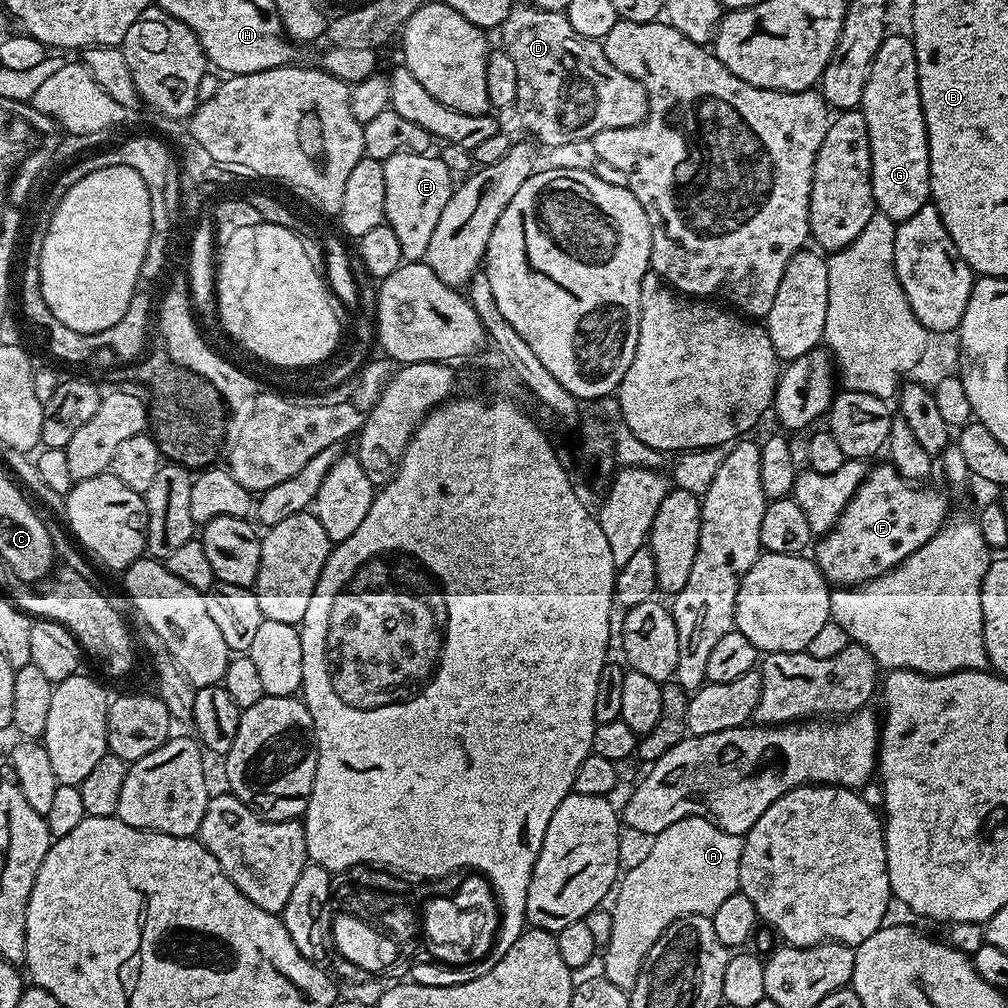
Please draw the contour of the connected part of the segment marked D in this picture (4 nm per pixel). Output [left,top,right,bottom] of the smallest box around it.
[498,6,648,149]

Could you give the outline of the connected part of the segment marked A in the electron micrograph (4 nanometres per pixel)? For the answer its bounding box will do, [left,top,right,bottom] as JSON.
[602,816,744,993]

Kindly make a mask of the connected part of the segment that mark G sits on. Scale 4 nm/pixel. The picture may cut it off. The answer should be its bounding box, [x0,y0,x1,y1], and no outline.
[860,35,932,221]

